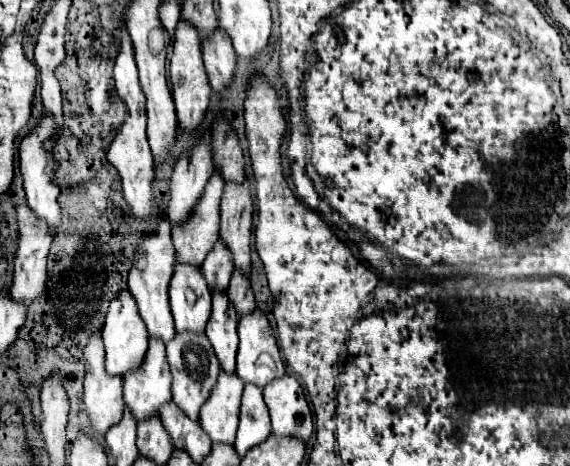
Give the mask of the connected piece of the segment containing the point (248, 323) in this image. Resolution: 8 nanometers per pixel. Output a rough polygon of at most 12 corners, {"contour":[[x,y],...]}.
{"contour":[[263,310],[239,318],[237,374],[265,386],[285,374]]}

